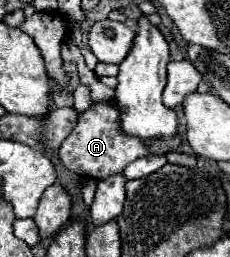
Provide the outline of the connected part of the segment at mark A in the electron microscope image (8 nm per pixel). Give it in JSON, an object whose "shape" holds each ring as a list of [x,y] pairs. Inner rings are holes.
{"shape":[[[104,100],[104,102],[92,102],[92,106],[78,116],[78,124],[72,130],[72,134],[66,138],[66,142],[60,146],[58,156],[62,166],[78,174],[80,178],[104,180],[108,176],[122,174],[128,162],[134,162],[136,158],[146,158],[152,154],[168,154],[178,150],[180,144],[182,144],[180,134],[158,140],[144,140],[124,134],[120,124],[120,108],[116,106],[114,100]]]}

